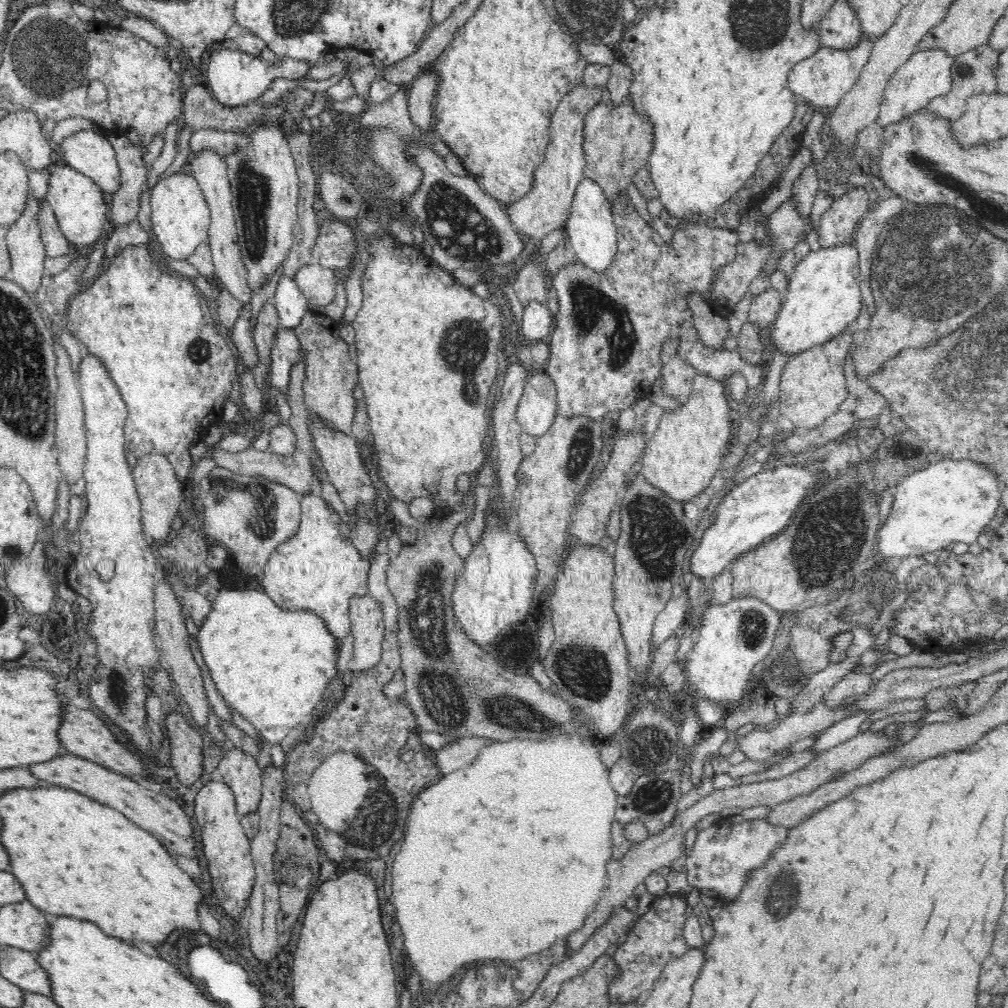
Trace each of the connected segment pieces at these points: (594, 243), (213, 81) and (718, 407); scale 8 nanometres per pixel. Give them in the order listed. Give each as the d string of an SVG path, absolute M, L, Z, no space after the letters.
M583 179L576 189L570 214L564 226L565 234L578 260L596 272L604 272L614 260L617 251L617 230L611 214L611 204L602 187L594 180Z
M224 49L216 50L210 54L210 63L207 64L206 69L210 90L212 90L214 98L220 105L233 109L254 103L277 78L288 80L307 78L311 64L305 60L288 57L277 57L274 62L266 62L260 56L257 57L238 49Z
M698 373L688 402L673 413L665 411L657 430L646 440L640 457L640 473L650 485L678 503L694 499L706 491L729 450L733 426L728 419L724 384L710 375Z

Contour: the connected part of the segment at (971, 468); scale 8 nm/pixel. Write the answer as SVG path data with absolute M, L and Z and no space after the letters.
M969 458L938 459L924 469L906 474L906 478L896 486L894 506L886 520L886 524L878 533L878 552L882 562L890 559L903 560L908 556L920 556L926 552L944 553L951 543L964 542L976 549L976 540L981 532L989 526L998 507L1002 504L1004 484L999 480L995 470Z

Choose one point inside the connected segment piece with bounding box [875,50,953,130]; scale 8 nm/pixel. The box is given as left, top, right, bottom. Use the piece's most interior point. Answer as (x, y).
(925, 75)

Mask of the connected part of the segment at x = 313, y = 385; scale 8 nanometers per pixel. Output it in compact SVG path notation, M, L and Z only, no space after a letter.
M307 312L294 331L303 354L302 394L310 418L320 421L327 430L351 435L357 406L354 388L358 385L353 347L342 340L339 326L330 322L324 314Z

